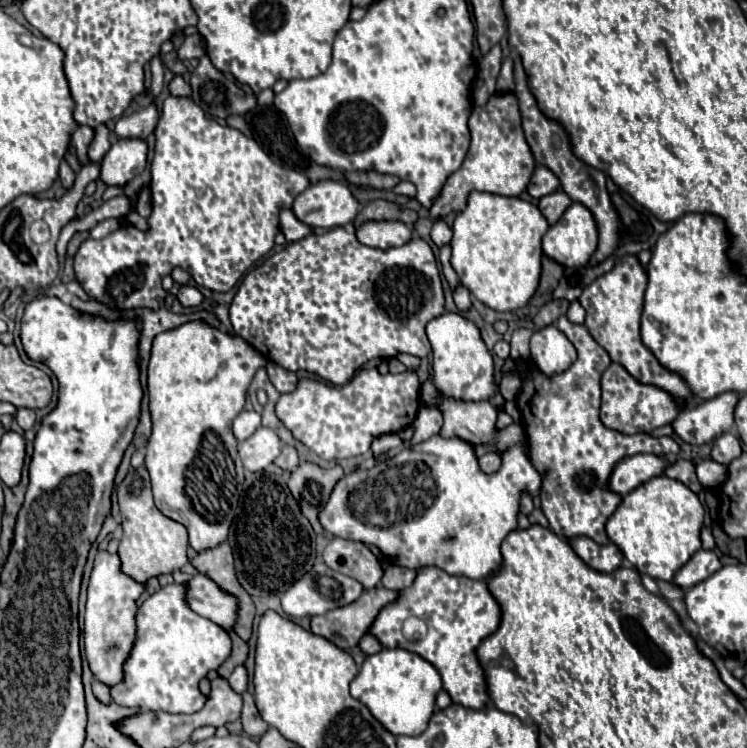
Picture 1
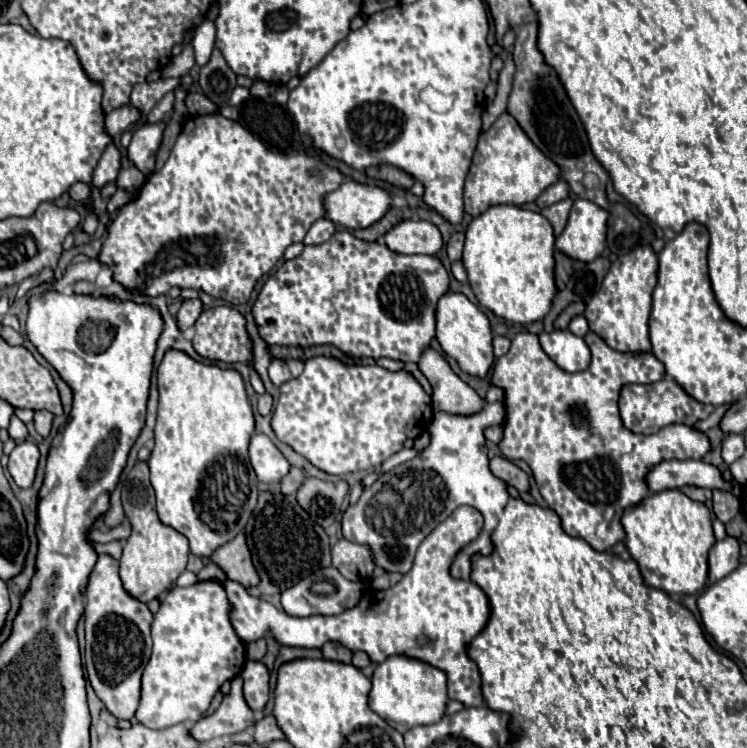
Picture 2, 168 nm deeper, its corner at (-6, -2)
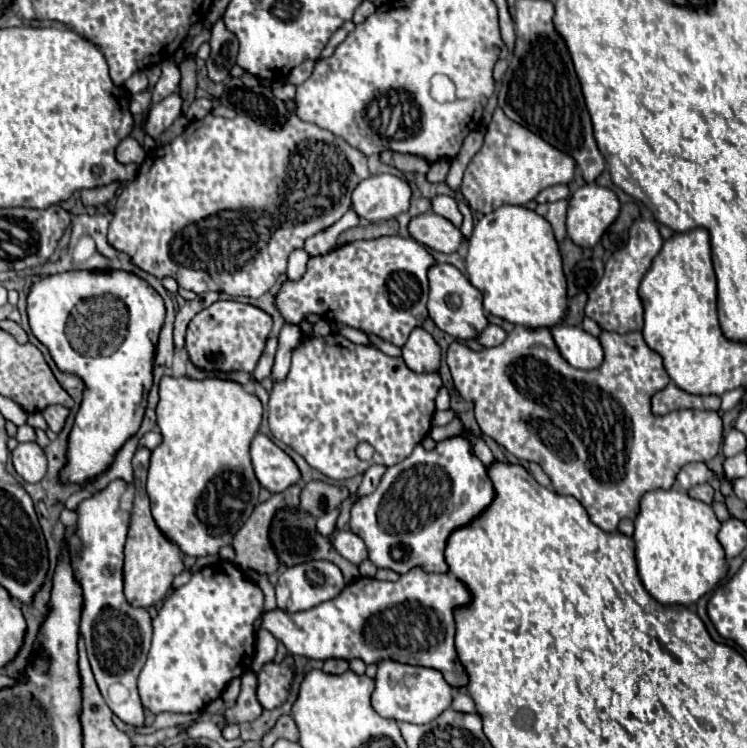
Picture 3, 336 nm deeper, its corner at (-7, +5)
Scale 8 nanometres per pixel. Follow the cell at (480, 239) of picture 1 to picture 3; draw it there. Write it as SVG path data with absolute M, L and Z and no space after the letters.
M502 205L496 211L484 215L476 225L468 241L466 271L470 283L484 295L484 309L496 317L502 317L514 325L526 327L552 327L562 321L566 313L566 279L562 273L562 259L552 227L536 211L518 205Z

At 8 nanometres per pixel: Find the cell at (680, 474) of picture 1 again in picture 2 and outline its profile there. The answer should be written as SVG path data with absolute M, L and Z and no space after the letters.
M685 486L681 488L681 492L685 496L689 496L691 500L697 500L697 502L709 502L711 500L711 492L707 488L695 488L695 486Z

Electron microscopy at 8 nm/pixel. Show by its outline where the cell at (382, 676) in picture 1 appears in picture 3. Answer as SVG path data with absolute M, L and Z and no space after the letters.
M392 659L378 663L376 689L372 693L372 707L382 717L408 723L428 723L434 721L452 703L452 687L444 681L438 669L404 665Z

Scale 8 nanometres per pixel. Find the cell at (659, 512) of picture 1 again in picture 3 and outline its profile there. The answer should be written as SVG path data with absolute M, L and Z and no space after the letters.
M654 489L640 499L634 519L638 573L646 591L662 605L690 605L726 575L726 559L716 535L720 521L710 505L678 489Z

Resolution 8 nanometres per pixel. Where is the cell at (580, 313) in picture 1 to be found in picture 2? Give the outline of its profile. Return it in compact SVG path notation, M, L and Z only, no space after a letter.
M575 316L569 324L569 330L575 334L575 336L585 336L589 332L589 324L585 320L585 316Z

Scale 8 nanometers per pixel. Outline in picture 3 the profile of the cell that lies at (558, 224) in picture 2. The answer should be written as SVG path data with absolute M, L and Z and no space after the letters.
M562 199L562 201L554 201L554 203L544 203L544 205L538 205L536 207L536 213L542 215L554 229L554 237L556 241L560 243L564 237L566 237L566 209L568 209L568 201Z

